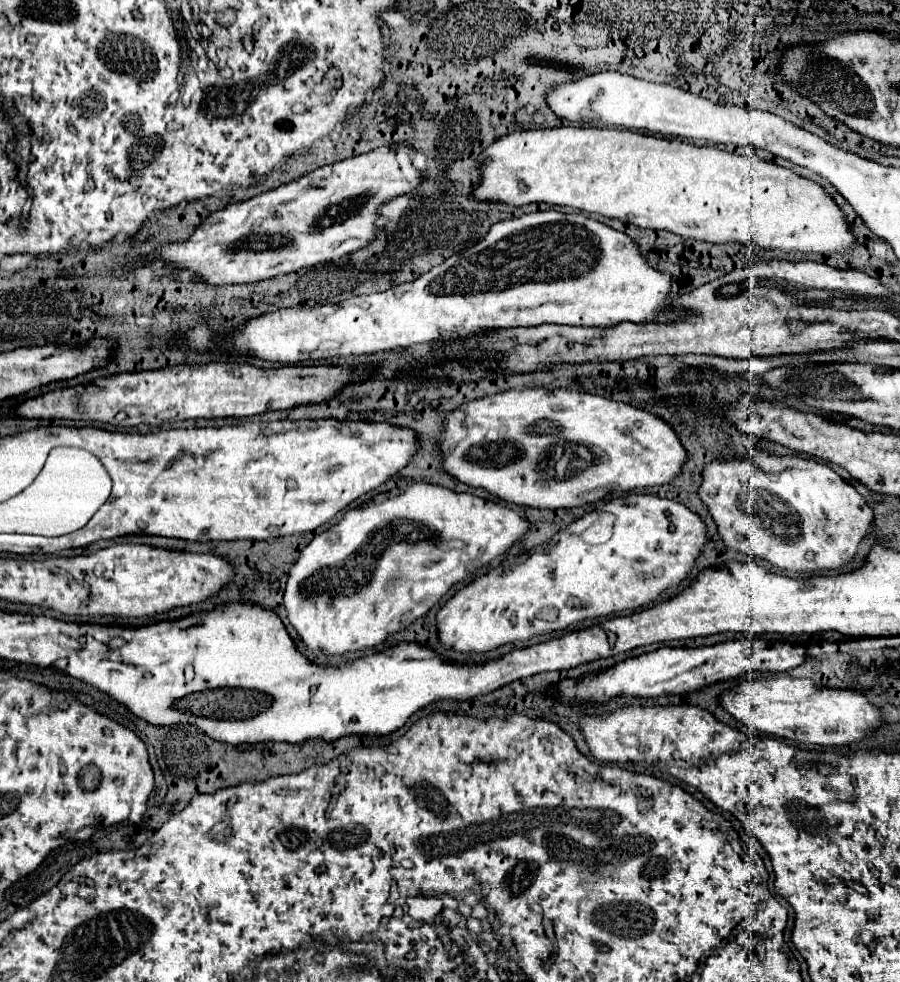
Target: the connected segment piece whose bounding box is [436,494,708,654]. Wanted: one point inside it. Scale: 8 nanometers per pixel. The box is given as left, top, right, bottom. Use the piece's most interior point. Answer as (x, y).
(656, 542)

